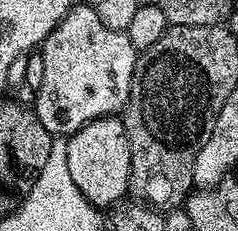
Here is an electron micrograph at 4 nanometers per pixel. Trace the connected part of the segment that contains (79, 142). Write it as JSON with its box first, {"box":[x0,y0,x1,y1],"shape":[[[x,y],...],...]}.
{"box":[66,114,131,210],"shape":[[[112,114],[99,120],[90,120],[88,124],[81,126],[81,130],[66,137],[66,141],[69,174],[91,205],[100,210],[107,210],[128,195],[131,183],[129,138],[118,115]]]}

